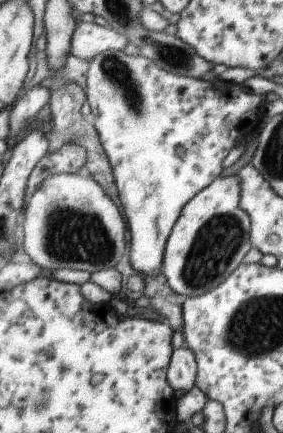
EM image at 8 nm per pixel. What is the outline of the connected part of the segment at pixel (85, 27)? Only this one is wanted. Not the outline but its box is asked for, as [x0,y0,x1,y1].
[70,22,129,60]

